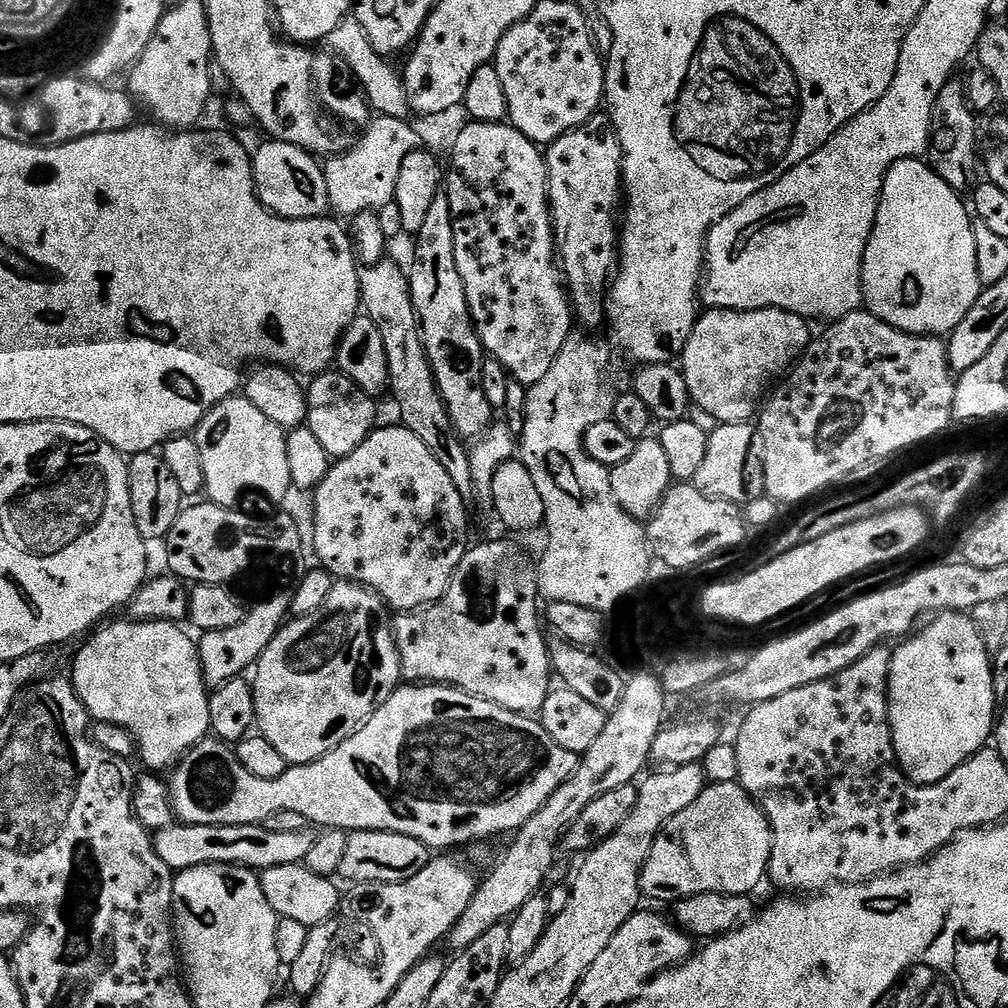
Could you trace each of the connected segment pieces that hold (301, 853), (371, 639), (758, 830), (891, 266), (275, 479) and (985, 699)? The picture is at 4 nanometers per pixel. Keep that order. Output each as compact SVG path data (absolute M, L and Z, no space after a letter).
M173 822L168 828L158 829L152 836L152 845L158 850L158 858L170 866L173 873L181 872L203 864L237 864L239 868L263 870L274 866L290 866L303 864L306 854L310 854L310 846L314 846L317 833L312 830L298 832L296 830L266 830L259 824L239 824L238 826L214 826L213 824L186 824Z
M336 582L330 590L330 594L327 595L326 602L322 603L318 610L314 610L313 613L306 616L297 615L292 618L294 620L290 621L289 624L287 621L280 631L276 633L275 638L270 642L270 646L266 646L266 650L260 655L260 659L256 661L254 665L256 677L251 677L250 680L252 693L254 694L256 728L259 735L264 736L266 742L270 742L270 746L274 746L274 750L278 750L278 754L282 754L282 758L286 758L289 766L293 764L309 764L318 758L322 758L328 752L333 752L339 744L346 742L346 738L354 735L376 713L376 709L383 706L384 701L390 698L392 692L401 687L400 651L396 648L394 624L390 616L388 620L388 615L390 615L388 605L371 588L366 588L363 584Z
M709 783L705 787L703 794L698 798L698 802L694 802L690 806L686 806L686 810L682 810L673 820L668 821L664 825L660 835L657 836L654 846L650 850L650 854L644 863L644 869L640 875L640 891L645 897L648 896L652 900L669 900L675 902L685 900L691 896L698 894L706 894L713 892L714 894L726 894L727 896L748 896L752 891L759 886L760 883L765 883L768 874L768 863L770 862L770 854L772 853L772 827L766 818L764 811L756 805L756 801L748 795L745 788L741 788L739 783L734 784L714 784Z
M923 159L903 160L894 166L884 176L884 185L880 195L878 214L874 222L874 230L870 234L870 242L866 242L866 254L862 258L862 270L860 271L860 290L862 293L862 304L872 315L877 316L882 322L894 326L903 332L909 332L912 336L934 336L937 338L947 337L970 314L970 306L978 302L982 285L978 278L978 258L974 247L974 230L972 229L973 213L969 205L962 201L961 193L956 192L929 167Z
M243 394L231 396L209 410L194 429L194 439L198 454L202 454L202 471L206 473L204 492L211 503L223 508L233 507L247 488L272 500L280 500L293 491L286 459L288 437L285 429L270 422L270 418Z
M962 612L933 615L908 639L895 645L888 679L888 725L892 731L892 755L913 784L942 782L942 778L954 774L962 762L969 760L993 739L998 719L993 663L971 615Z

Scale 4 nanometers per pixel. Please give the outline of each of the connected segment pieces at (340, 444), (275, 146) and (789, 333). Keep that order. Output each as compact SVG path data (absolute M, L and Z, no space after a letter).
M339 370L321 372L311 385L307 385L308 419L306 427L314 430L319 444L326 450L330 458L339 458L346 454L354 454L362 442L377 427L376 404L373 397L367 396L361 388L354 386L350 378L346 378Z
M269 139L267 143L257 152L251 153L256 197L262 206L287 220L315 220L323 217L330 205L321 161L313 153L293 144L274 139Z
M708 308L697 319L682 357L682 371L691 403L714 414L722 424L743 424L751 421L757 415L766 393L773 387L772 379L776 375L779 377L787 373L804 355L804 349L810 343L808 327L810 324L805 317L781 308L759 308L753 312Z

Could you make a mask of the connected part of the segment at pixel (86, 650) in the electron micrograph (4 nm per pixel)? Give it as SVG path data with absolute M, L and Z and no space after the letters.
M121 618L117 624L107 624L108 623L105 623L99 630L93 631L91 635L83 641L85 644L81 646L80 653L77 654L76 661L72 664L72 673L70 673L72 687L76 689L78 698L86 706L89 717L91 717L93 721L101 724L122 726L132 735L133 740L136 741L138 757L140 756L141 762L148 767L145 769L151 770L156 774L163 773L163 768L168 770L179 764L180 759L185 756L194 745L200 743L201 740L209 735L212 727L212 723L210 722L210 706L208 705L210 688L209 685L204 683L204 671L200 665L197 641L195 639L191 640L191 638L183 632L183 627L181 627L180 624L171 624L165 620L129 620L127 618Z

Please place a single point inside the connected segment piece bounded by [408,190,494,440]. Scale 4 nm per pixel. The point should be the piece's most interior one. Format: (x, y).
(454, 350)

